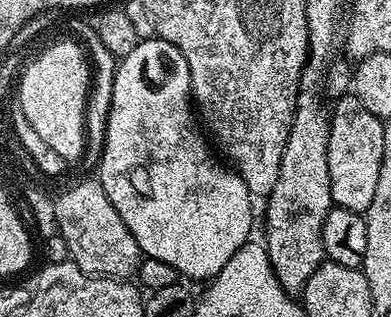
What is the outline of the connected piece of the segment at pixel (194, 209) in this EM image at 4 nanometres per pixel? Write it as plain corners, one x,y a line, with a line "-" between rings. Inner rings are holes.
159,37
141,39
136,44
136,48
116,64
112,108
110,109
110,117
108,118
104,156
100,159
98,178
102,189
106,193
106,197
110,197
110,205
114,205
114,209
118,209
118,217
122,217
122,221
126,221
126,229
130,229
134,241
138,241
141,252
147,258
166,261
166,265
170,265
185,280
204,279
203,281
208,281
211,280
212,276
220,272
222,265
226,265
226,261
230,261
230,257
234,257
234,253
238,253
238,249
243,243
249,242
251,235
248,234
252,231
252,203
254,203
254,199
253,196
249,195
242,177
237,175
235,170
225,166
219,158
216,160
208,152
209,140
205,138
201,128
198,126
198,119
194,114
194,103
190,98
191,93
190,69
186,65
186,57
182,57
180,50
174,45
170,45
170,41

